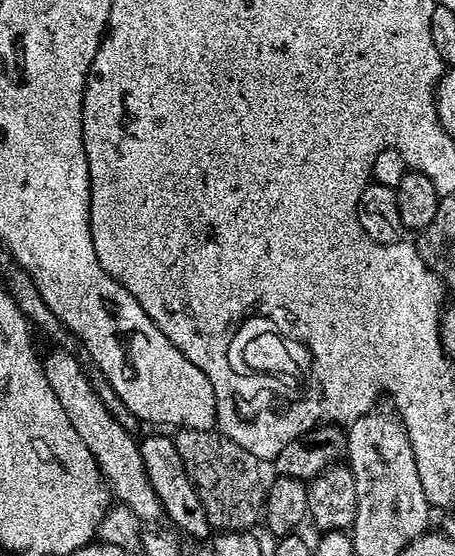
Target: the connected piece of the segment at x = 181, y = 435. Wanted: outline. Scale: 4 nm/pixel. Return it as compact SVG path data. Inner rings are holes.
M182 429L173 436L176 449L184 461L184 469L198 490L204 513L215 532L243 531L257 528L266 510L268 479L262 476L263 460L248 449L236 445L227 435L215 429Z

